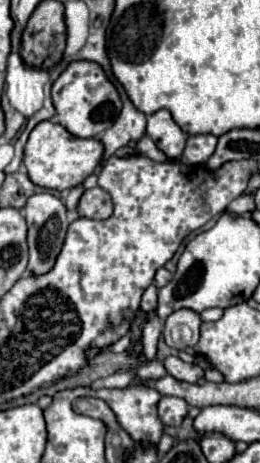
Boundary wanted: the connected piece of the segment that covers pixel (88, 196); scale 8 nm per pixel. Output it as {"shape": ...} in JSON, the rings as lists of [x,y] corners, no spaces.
{"shape":[[[90,188],[82,194],[80,204],[78,204],[78,214],[84,218],[94,218],[94,220],[104,220],[110,218],[112,214],[112,198],[106,194],[102,188]]]}

